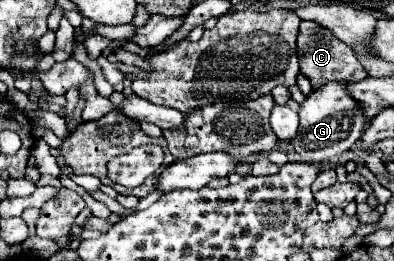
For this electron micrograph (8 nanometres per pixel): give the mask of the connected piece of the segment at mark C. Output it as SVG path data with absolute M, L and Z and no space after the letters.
M313 20L301 22L301 26L299 26L297 56L299 56L301 72L309 78L309 82L311 82L313 88L321 88L323 84L327 84L331 80L359 82L359 80L363 80L363 78L369 76L365 72L365 68L359 64L359 60L355 58L355 54L351 52L351 48L345 46L345 44L341 44L341 40L335 38L335 36L331 36L331 32L327 32L325 28L319 28L319 24L315 24Z

